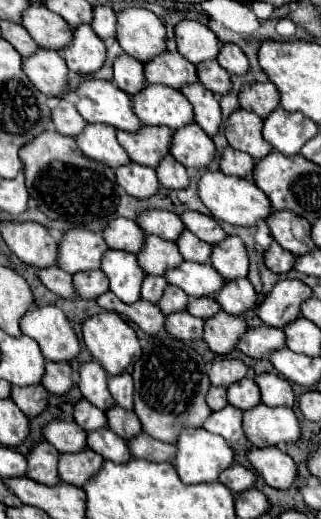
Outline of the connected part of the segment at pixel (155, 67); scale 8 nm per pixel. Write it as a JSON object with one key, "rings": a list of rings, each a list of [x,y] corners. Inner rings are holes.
{"rings":[[[167,53],[167,57],[155,57],[155,61],[145,63],[145,77],[149,83],[167,85],[173,89],[199,81],[197,67],[179,53]]]}

